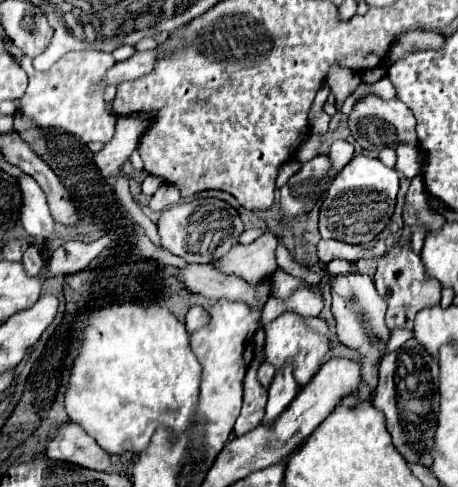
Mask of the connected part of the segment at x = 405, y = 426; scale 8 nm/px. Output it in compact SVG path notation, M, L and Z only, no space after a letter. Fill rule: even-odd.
M415 338L407 340L399 350L389 352L381 360L381 366L379 366L379 386L377 386L377 396L373 400L373 406L383 412L387 430L389 430L389 434L393 438L393 446L401 452L401 456L407 462L421 462L423 466L431 464L429 452L433 448L433 434L435 434L435 428L437 428L435 412L439 408L439 394L437 394L439 378L437 376L439 376L437 360L431 358L431 354L427 354L427 350L423 350L423 346Z

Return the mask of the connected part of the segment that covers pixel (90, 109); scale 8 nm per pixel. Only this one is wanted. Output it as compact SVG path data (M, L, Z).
M97 50L67 52L47 72L37 72L29 56L23 56L19 64L29 74L29 86L27 86L25 96L21 98L25 118L33 120L41 128L63 128L79 136L83 142L95 142L95 140L109 142L111 140L115 132L117 116L113 116L113 112L107 108L107 102L103 100L103 90L95 94L85 92L87 88L95 86L101 80L101 76L115 64L111 54L97 52Z

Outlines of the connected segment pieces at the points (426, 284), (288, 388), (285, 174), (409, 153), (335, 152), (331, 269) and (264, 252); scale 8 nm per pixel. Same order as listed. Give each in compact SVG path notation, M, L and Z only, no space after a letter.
M395 242L393 248L379 258L373 282L375 282L377 292L389 304L389 310L387 310L387 326L389 328L399 326L399 328L409 328L411 330L415 314L421 308L439 304L439 300L441 300L441 286L439 286L439 282L435 282L431 276L427 276L425 266L423 266L419 254L413 252L411 244Z
M285 366L283 370L275 372L275 378L269 386L269 402L267 402L267 414L265 424L275 420L295 398L299 386L295 386L295 376L291 374L291 366Z
M291 160L291 162L285 162L281 168L279 168L279 174L277 174L277 188L281 188L297 170L301 168L301 164L297 160Z
M401 144L397 148L397 172L401 172L407 180L413 180L419 174L419 164L417 164L417 148L409 144Z
M337 140L333 142L331 146L331 152L329 152L329 158L331 158L331 170L329 170L329 180L333 180L337 176L337 172L353 158L353 144L345 142L345 140Z
M333 260L333 262L329 262L327 266L325 266L325 270L329 272L329 274L357 274L359 272L359 268L357 268L357 264L353 262L347 262L347 260Z
M271 232L257 238L253 244L237 244L223 258L213 262L221 274L235 274L247 282L263 282L277 270L275 246L277 238Z

